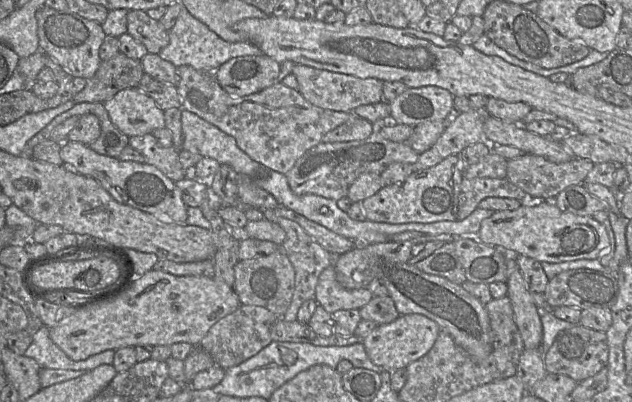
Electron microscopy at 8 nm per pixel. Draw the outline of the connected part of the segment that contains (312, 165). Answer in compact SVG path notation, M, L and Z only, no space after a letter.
M375 126L374 132L366 139L347 141L347 142L320 142L310 148L304 155L297 160L295 165L285 175L292 192L296 195L314 194L325 198L338 201L346 197L349 187L363 173L381 173L394 162L414 164L419 155L407 142L393 142L385 139L380 133L379 128Z

